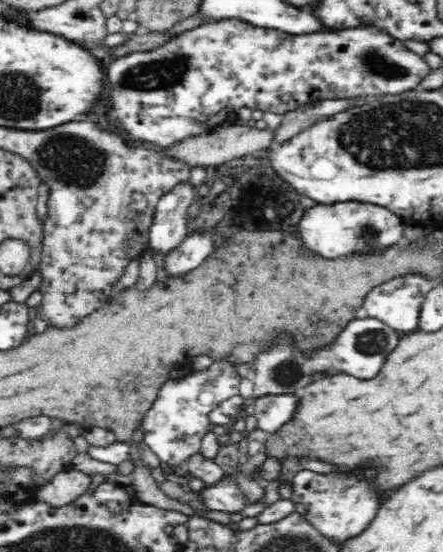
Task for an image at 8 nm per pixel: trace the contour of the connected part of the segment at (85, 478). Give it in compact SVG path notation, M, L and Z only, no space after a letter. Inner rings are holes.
M71 467L51 477L49 483L38 486L36 499L46 501L52 507L61 507L83 495L93 479L91 473L83 473Z

